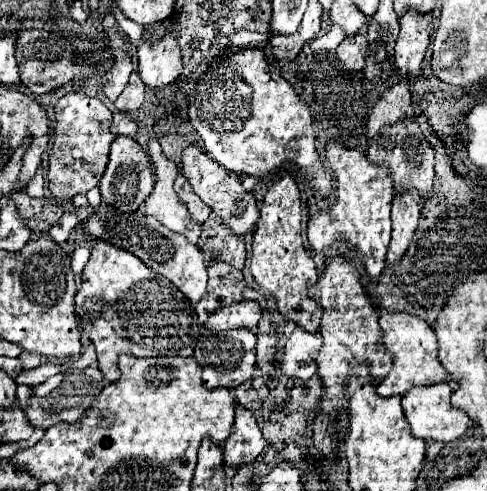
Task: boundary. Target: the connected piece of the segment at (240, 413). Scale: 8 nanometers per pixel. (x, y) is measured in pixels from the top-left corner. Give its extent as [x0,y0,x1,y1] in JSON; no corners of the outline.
[224,405,266,467]

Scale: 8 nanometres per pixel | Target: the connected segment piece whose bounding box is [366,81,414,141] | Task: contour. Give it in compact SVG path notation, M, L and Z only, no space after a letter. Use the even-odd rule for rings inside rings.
M406 81L390 87L382 99L374 105L370 121L368 121L368 141L380 133L386 123L398 123L400 119L414 117L412 99L410 99L410 85Z

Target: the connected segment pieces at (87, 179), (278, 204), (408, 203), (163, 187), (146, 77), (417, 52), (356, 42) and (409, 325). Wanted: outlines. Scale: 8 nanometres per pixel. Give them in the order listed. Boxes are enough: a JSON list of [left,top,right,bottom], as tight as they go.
[[48,93,116,199],[250,175,322,333],[386,191,420,265],[144,137,200,243],[138,19,182,89],[394,11,432,77],[336,35,368,71],[378,309,450,397]]

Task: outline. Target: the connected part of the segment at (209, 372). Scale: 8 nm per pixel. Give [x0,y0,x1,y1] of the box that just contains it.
[194,329,256,387]

